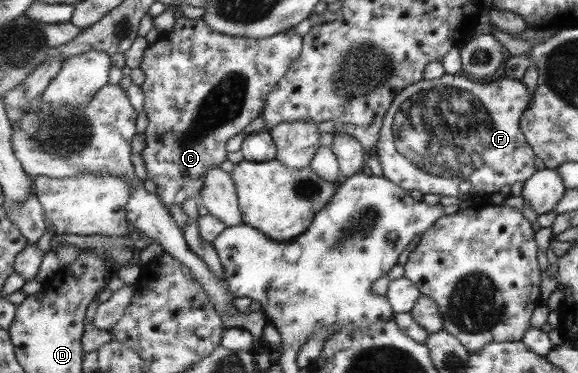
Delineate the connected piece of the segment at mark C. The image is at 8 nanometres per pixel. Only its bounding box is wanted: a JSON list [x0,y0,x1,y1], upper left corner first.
[140,16,304,209]

